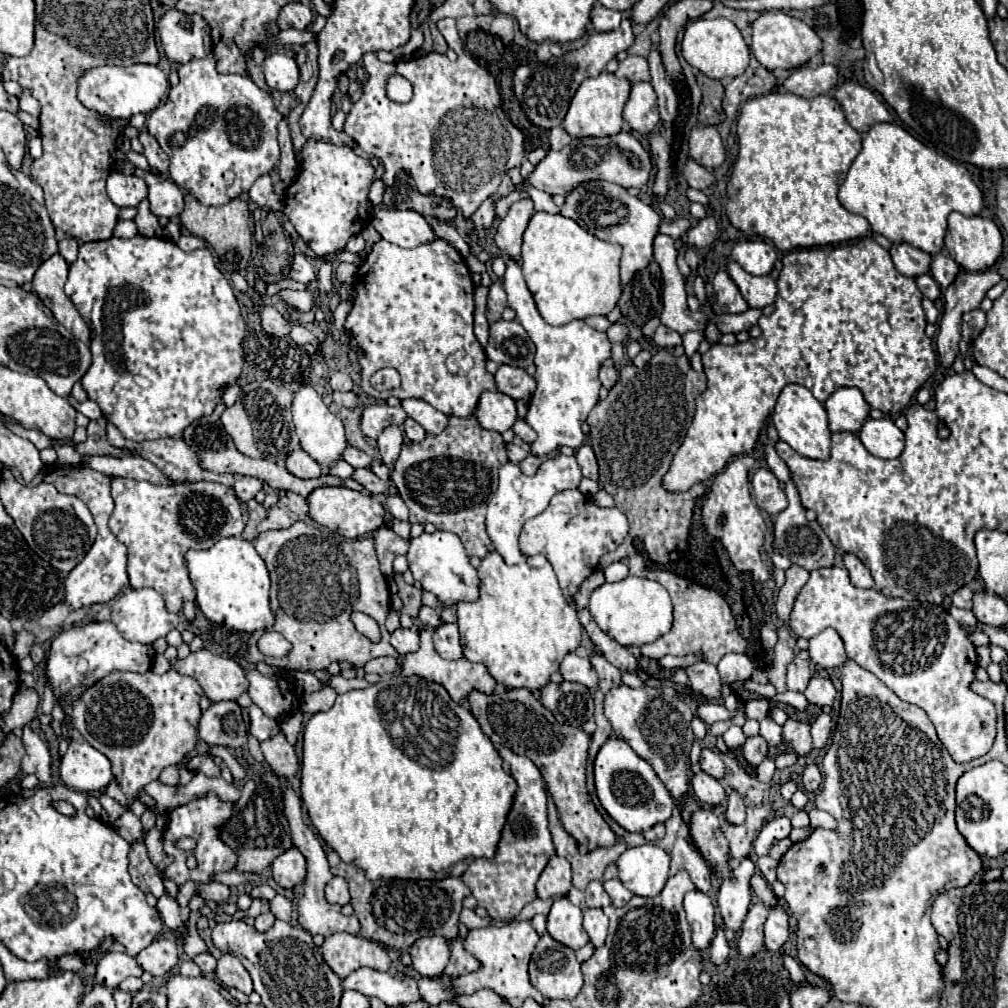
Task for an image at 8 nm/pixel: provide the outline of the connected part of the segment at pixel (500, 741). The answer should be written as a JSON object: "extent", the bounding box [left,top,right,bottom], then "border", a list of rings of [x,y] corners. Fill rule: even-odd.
{"extent":[467,688,617,850],"border":[[[497,688],[493,694],[473,690],[467,696],[469,708],[479,722],[483,734],[487,734],[495,748],[509,748],[515,754],[529,756],[533,764],[541,770],[547,790],[559,812],[563,828],[579,842],[587,844],[591,850],[599,846],[613,846],[617,842],[613,830],[603,820],[603,816],[593,806],[585,788],[585,764],[589,736],[581,728],[567,724],[557,724],[553,714],[535,698],[527,688]]]}

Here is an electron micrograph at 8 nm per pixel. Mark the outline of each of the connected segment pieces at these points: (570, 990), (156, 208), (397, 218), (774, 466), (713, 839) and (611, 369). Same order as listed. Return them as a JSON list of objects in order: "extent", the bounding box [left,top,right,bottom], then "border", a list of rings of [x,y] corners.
[{"extent":[529,932,583,1000],"border":[[[547,932],[535,946],[529,964],[529,976],[531,984],[549,1000],[571,1000],[583,986],[575,952],[553,940]]]},{"extent":[135,168,183,216],"border":[[[137,168],[135,175],[140,176],[147,182],[149,188],[149,202],[151,202],[151,212],[155,216],[179,216],[183,212],[183,192],[179,190],[179,186],[169,180],[163,178],[159,174],[151,174]]]},{"extent":[371,208,437,248],"border":[[[371,208],[371,226],[401,248],[415,248],[437,238],[427,220],[413,210]]]},{"extent":[765,446,791,482],"border":[[[765,446],[765,458],[767,458],[769,470],[771,470],[781,482],[787,482],[787,480],[791,478],[791,472],[789,472],[787,464],[779,458],[779,454],[773,450],[773,446]]]},{"extent":[683,796,729,878],"border":[[[689,796],[685,798],[683,812],[689,812],[689,828],[691,828],[691,838],[699,846],[699,852],[705,854],[705,860],[713,866],[721,878],[729,876],[729,862],[727,862],[727,850],[729,844],[725,836],[721,836],[719,828],[719,818],[713,812],[707,812],[695,804],[695,800]]]},{"extent":[599,364,619,390],"border":[[[611,364],[603,366],[601,372],[599,372],[599,380],[601,380],[601,384],[603,384],[607,390],[611,390],[611,388],[617,384],[617,380],[619,380],[619,374],[617,374],[615,366],[611,366]]]}]

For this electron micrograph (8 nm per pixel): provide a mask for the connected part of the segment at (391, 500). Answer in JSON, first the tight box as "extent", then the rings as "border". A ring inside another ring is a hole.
{"extent":[385,492,409,520],"border":[[[389,492],[389,494],[387,494],[387,498],[385,498],[385,506],[387,506],[387,510],[391,512],[391,516],[393,516],[393,518],[407,520],[409,510],[407,510],[405,502],[403,502],[395,492]]]}

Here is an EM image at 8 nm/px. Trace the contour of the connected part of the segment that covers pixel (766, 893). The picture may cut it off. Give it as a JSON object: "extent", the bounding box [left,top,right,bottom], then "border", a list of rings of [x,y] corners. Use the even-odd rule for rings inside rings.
{"extent":[750,873,777,908],"border":[[[755,873],[751,877],[750,885],[753,888],[753,892],[761,898],[761,902],[767,908],[775,908],[777,906],[777,898],[775,898],[771,886],[769,886],[768,882],[760,874]]]}

